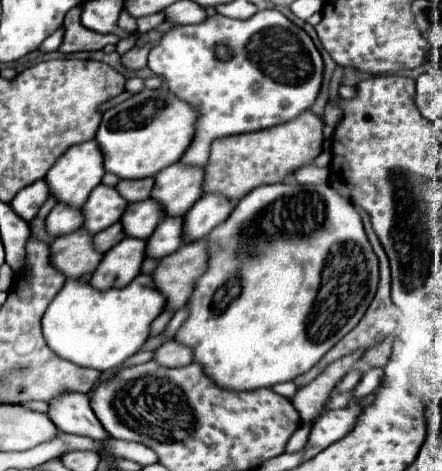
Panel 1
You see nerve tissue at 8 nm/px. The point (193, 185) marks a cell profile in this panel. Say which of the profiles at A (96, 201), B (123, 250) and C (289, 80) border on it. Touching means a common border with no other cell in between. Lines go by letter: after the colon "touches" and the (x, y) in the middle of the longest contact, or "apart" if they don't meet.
A: apart
B: apart
C: touches (190, 166)

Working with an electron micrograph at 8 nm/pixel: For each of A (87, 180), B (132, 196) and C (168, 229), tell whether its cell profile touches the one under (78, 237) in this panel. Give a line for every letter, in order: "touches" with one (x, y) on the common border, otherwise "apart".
A: apart
B: apart
C: apart

